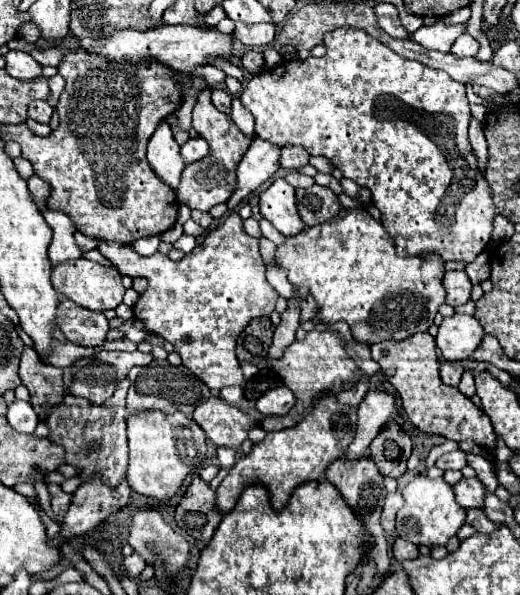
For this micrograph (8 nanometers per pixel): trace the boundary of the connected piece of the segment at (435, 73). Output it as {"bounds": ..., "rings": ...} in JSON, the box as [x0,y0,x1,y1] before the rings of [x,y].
{"bounds":[239,29,497,263],"rings":[[[337,29],[325,35],[325,47],[327,53],[317,59],[317,57],[309,57],[305,61],[293,59],[287,63],[281,63],[273,69],[267,69],[261,75],[255,75],[249,79],[249,83],[245,83],[239,99],[243,101],[243,107],[247,111],[253,113],[255,117],[255,133],[257,137],[271,141],[279,147],[285,145],[301,145],[307,149],[309,155],[319,155],[325,157],[333,163],[333,167],[337,167],[343,177],[353,179],[359,187],[367,187],[371,191],[371,199],[373,205],[381,211],[381,223],[387,229],[387,233],[395,239],[397,245],[397,253],[403,257],[415,257],[415,255],[427,255],[427,253],[437,253],[441,255],[445,261],[465,261],[471,263],[489,243],[491,233],[493,233],[493,219],[497,215],[493,199],[491,199],[491,187],[487,187],[487,181],[483,177],[483,173],[477,167],[477,159],[475,153],[471,151],[471,143],[467,139],[467,125],[471,119],[471,111],[469,111],[469,101],[465,95],[465,85],[453,81],[445,71],[439,69],[431,69],[427,65],[421,65],[417,61],[407,61],[403,57],[399,57],[397,53],[393,53],[387,45],[379,43],[375,37],[367,35],[365,31],[359,29]]]}

